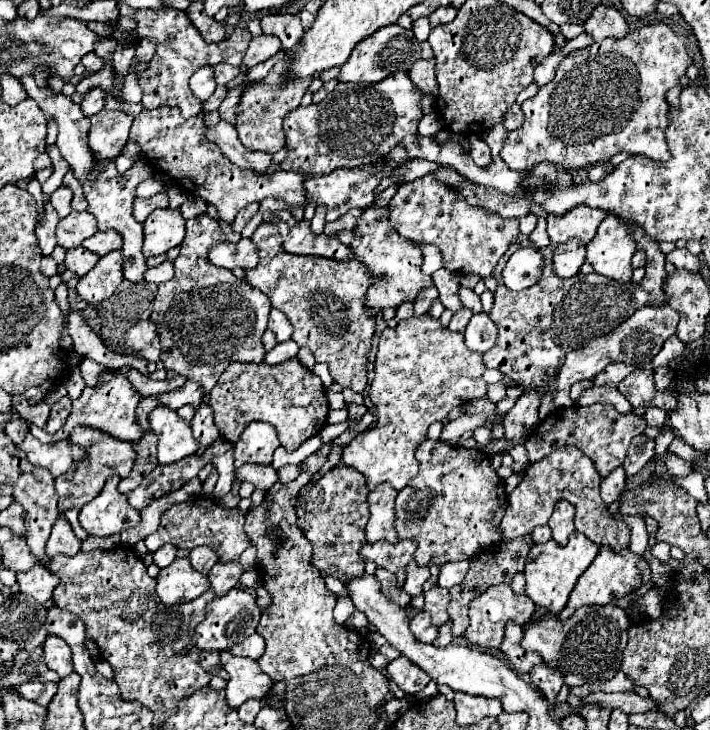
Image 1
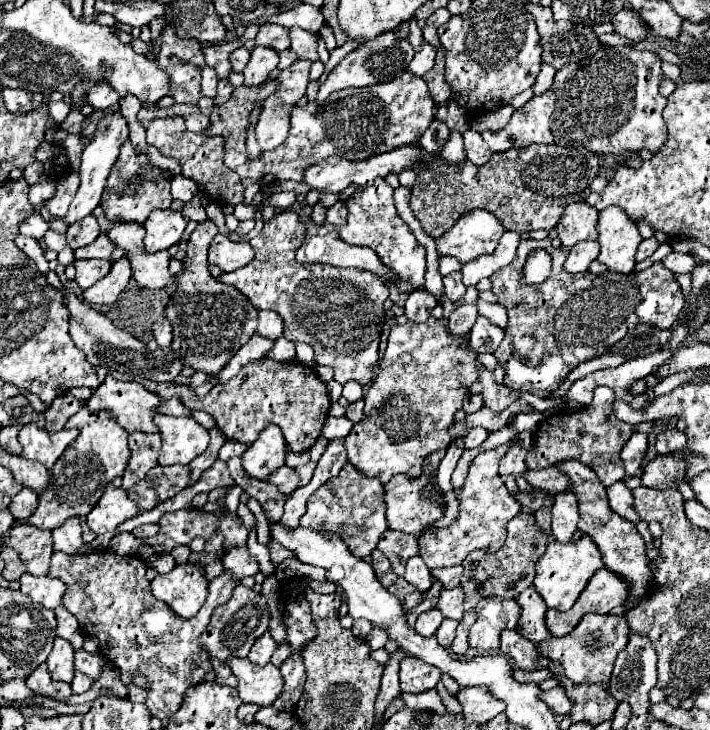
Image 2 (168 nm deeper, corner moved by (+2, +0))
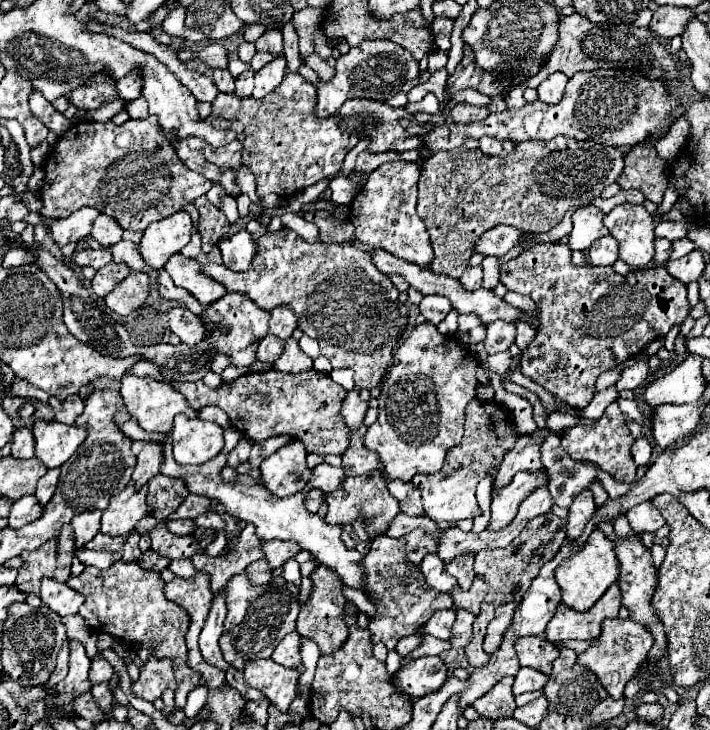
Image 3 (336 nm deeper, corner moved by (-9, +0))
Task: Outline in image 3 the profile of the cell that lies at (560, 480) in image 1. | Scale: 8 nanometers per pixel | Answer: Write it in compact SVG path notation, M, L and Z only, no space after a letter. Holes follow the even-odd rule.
M617 538L615 542L615 550L617 550L617 558L621 562L621 574L619 574L619 588L623 592L623 604L629 608L631 612L631 618L635 618L637 622L645 624L647 630L653 634L655 638L655 646L651 648L649 652L649 662L653 658L661 658L667 650L667 638L665 638L665 632L663 632L663 624L659 622L659 618L655 616L653 612L653 606L651 606L651 594L659 582L659 576L657 576L657 570L653 566L653 560L651 560L651 554L647 552L647 548L639 542L639 538Z

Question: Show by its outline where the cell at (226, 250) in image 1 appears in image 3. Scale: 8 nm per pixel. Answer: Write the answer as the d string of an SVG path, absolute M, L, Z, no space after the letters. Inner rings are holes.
M241 230L229 238L223 238L217 246L223 254L223 264L227 268L237 272L251 268L251 262L255 258L255 242L247 230Z

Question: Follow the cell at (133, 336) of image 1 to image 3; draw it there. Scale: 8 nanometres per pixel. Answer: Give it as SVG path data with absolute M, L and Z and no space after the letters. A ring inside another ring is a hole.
M183 304L169 310L169 328L181 338L181 342L189 346L195 346L197 342L207 338L207 330L203 330L201 316L193 314Z

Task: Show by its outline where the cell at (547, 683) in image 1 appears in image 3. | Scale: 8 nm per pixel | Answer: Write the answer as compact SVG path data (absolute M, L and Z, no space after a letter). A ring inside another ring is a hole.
M521 668L515 676L515 684L513 684L513 694L523 694L523 692L533 692L533 690L541 690L547 682L545 674L539 674L533 668Z

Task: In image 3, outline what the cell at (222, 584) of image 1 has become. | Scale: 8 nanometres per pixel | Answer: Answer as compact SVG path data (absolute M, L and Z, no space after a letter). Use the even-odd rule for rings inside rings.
M269 540L263 544L263 552L265 552L265 560L269 562L271 568L279 568L283 566L289 558L297 556L297 552L301 552L301 546L297 542L283 542L283 540Z

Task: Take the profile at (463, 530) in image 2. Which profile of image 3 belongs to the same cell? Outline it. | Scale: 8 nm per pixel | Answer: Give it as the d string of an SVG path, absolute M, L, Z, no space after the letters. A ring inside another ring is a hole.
M519 436L513 450L509 450L499 466L495 478L495 492L507 486L517 472L539 472L543 464L539 462L539 446L543 438L537 436Z

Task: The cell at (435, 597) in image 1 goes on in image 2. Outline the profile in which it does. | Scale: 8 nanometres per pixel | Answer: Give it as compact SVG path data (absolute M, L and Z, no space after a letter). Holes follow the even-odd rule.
M458 586L458 588L452 588L452 590L442 588L442 590L440 590L440 596L438 596L436 608L442 612L444 618L460 620L462 614L464 614L462 602L464 602L464 592L462 592L460 586Z

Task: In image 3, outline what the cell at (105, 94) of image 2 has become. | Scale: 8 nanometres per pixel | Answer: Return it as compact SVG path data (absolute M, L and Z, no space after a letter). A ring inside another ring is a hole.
M129 74L127 78L121 78L117 82L117 92L123 100L137 100L141 96L139 90L143 90L143 82L139 82L139 74Z

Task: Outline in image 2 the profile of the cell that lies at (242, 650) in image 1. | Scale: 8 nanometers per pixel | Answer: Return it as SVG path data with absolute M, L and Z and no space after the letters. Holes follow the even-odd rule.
M266 632L266 634L262 634L260 640L256 640L256 642L252 644L252 650L250 650L250 654L248 654L248 660L250 660L252 664L268 664L268 662L270 662L270 656L274 654L274 650L276 650L276 642L274 642L274 638Z

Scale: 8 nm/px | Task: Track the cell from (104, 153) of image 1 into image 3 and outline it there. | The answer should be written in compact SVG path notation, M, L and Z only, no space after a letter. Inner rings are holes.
M83 208L83 210L77 210L73 212L69 218L61 218L61 220L55 220L49 228L55 244L59 248L63 248L65 244L69 242L79 242L81 238L89 236L91 232L91 224L93 220L99 216L99 212L95 208Z

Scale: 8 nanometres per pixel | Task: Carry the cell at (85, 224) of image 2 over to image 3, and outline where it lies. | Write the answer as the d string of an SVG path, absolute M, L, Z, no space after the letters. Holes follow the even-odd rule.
M99 214L97 220L93 222L93 230L91 230L91 236L103 246L103 248L109 248L113 244L117 244L123 236L123 228L109 216L105 214Z

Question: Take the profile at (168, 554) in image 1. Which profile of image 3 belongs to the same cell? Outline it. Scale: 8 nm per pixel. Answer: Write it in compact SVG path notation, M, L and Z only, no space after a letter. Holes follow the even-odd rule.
M173 560L169 564L169 570L179 578L191 578L197 572L195 566L191 566L191 560Z

